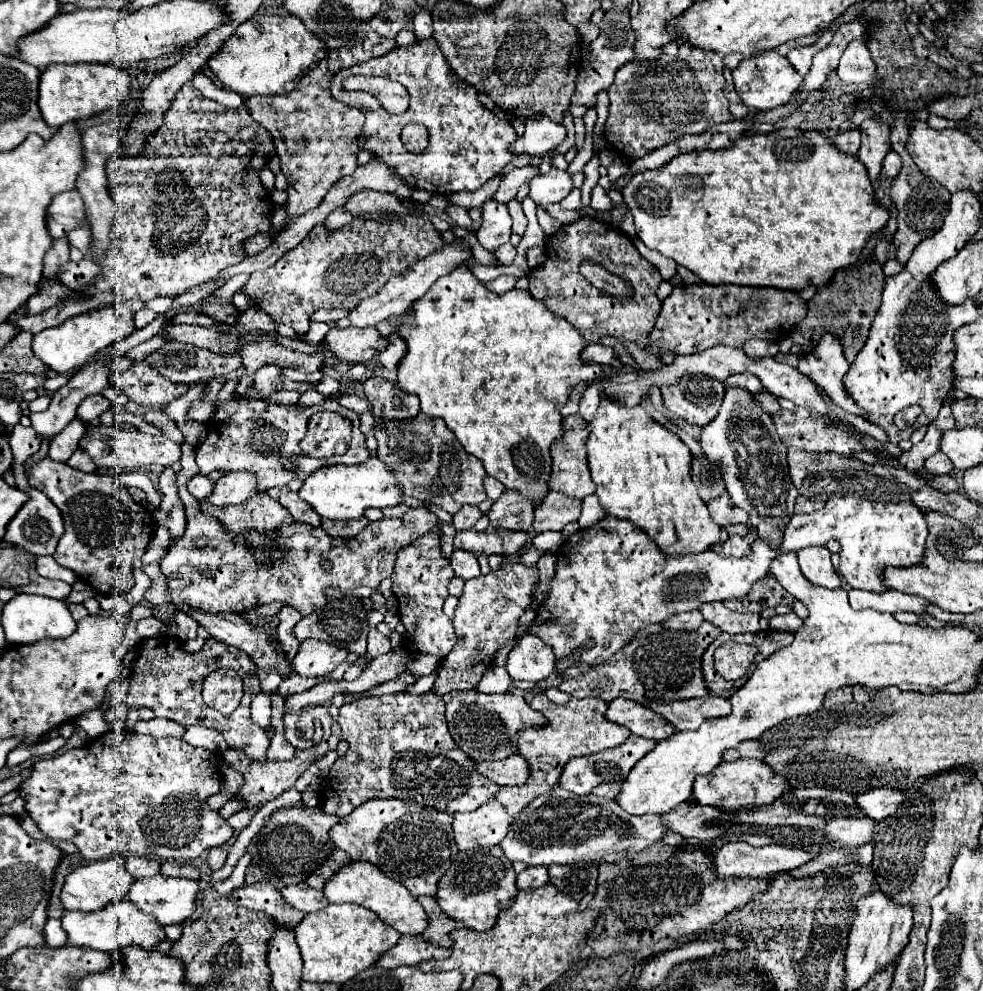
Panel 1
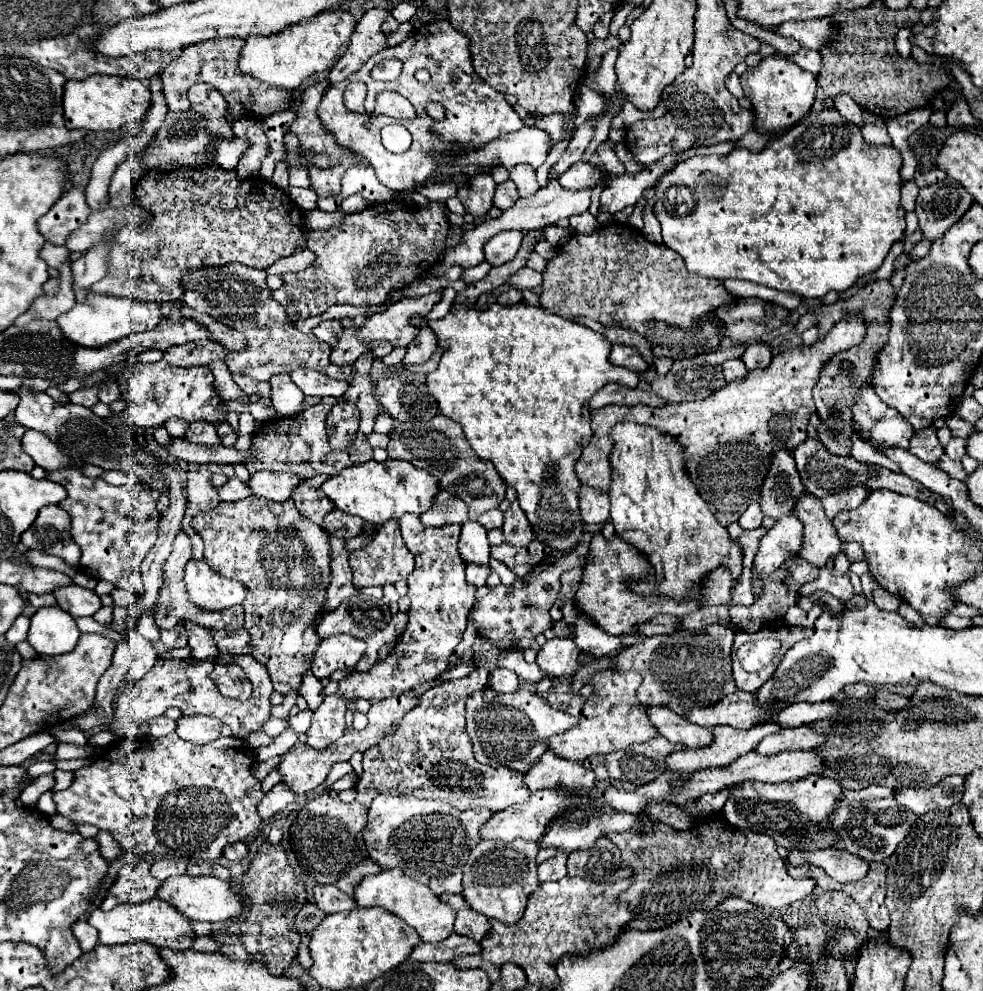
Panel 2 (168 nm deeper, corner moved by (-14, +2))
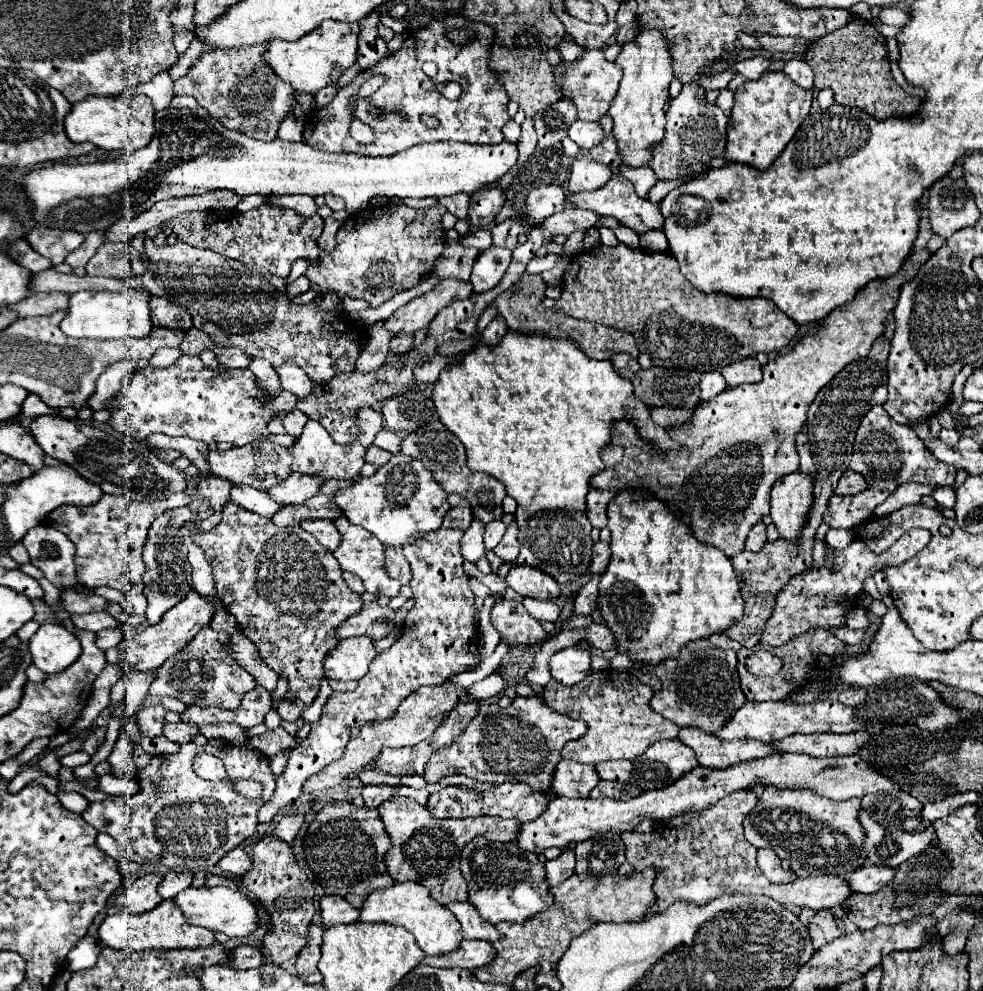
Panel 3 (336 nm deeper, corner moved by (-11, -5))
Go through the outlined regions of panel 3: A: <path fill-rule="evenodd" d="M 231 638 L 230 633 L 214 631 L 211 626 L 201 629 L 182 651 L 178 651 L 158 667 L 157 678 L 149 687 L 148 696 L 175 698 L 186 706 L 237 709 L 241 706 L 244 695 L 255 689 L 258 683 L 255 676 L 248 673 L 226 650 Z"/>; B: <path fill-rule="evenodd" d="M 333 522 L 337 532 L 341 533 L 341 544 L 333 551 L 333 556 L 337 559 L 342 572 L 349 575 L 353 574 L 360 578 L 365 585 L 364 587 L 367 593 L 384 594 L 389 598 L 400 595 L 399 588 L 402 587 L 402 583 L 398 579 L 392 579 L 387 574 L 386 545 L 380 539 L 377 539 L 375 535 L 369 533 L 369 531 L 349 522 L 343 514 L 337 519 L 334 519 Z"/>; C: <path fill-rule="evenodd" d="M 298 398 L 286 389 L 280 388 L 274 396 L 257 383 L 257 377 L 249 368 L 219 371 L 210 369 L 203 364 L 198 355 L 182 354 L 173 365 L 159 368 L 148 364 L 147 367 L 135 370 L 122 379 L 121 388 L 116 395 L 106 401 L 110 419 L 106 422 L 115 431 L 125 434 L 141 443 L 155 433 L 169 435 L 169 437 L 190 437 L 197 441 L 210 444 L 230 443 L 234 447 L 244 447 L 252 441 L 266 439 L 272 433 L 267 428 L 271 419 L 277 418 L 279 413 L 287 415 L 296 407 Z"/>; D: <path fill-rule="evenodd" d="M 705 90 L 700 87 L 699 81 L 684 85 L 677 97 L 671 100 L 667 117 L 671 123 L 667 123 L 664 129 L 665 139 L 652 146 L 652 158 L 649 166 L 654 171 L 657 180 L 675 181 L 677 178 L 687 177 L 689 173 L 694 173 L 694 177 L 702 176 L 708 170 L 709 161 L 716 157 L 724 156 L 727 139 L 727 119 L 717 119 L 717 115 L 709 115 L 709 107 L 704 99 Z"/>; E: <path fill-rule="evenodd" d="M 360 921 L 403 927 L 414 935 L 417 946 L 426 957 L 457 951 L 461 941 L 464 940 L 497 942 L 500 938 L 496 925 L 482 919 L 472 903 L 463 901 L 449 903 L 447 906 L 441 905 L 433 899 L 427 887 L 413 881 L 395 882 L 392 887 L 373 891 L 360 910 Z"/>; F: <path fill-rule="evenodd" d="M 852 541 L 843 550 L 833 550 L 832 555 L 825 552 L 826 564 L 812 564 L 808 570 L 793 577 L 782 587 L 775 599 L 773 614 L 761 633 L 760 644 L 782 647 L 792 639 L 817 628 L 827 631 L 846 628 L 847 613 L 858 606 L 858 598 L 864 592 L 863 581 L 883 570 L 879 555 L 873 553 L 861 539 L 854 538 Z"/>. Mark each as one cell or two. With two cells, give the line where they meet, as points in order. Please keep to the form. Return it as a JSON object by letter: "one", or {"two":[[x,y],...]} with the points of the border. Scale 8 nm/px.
{"A":"one","B":"one","C":"one","D":"one","E":{"two":[[446,906],[461,925],[461,934],[464,939]]},"F":"one"}

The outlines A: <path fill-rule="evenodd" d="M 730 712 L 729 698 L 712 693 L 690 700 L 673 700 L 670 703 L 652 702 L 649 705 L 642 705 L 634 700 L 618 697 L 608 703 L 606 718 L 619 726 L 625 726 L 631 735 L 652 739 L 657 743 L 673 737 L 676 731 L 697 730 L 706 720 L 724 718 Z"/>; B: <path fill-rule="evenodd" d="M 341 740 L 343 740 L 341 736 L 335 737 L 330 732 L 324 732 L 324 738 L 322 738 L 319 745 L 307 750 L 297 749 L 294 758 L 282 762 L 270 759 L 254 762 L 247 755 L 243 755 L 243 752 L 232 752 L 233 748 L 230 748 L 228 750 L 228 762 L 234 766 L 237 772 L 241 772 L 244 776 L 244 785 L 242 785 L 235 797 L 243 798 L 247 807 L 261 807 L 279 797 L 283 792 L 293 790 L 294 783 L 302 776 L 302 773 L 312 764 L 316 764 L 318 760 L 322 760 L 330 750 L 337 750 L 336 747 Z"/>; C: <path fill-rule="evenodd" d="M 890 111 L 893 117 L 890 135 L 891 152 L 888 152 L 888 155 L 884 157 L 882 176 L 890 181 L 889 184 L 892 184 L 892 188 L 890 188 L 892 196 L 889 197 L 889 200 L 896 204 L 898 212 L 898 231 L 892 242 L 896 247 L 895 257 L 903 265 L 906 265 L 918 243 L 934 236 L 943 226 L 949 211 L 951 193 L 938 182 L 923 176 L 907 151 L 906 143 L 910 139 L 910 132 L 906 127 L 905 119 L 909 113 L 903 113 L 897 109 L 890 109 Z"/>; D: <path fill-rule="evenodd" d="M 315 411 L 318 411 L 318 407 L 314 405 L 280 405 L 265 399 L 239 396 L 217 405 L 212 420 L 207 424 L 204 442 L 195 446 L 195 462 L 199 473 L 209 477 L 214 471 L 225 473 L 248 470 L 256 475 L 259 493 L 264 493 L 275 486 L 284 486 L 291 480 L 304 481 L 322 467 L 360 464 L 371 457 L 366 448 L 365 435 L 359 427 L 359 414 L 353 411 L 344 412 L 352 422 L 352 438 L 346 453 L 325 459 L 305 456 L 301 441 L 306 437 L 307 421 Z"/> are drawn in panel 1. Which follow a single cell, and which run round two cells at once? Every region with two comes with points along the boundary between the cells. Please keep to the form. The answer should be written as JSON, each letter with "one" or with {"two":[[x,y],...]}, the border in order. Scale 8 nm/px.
{"A":{"two":[[648,706],[659,713],[676,730]]},"B":"one","C":{"two":[[891,151],[900,159],[901,167],[895,177],[889,180]]},"D":"one"}

